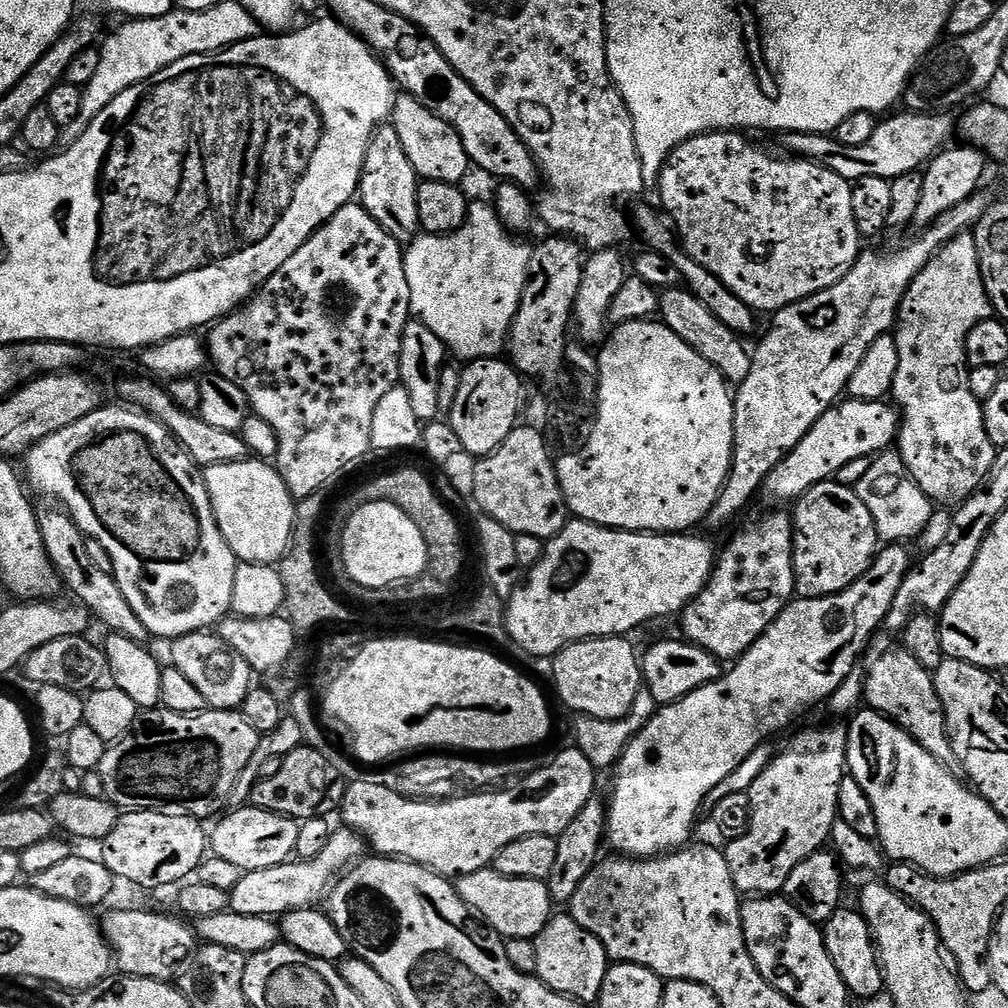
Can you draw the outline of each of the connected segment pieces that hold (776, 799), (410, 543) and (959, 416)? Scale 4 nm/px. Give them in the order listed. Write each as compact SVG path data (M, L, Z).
M840 722L832 723L836 724L829 728L808 728L805 732L798 733L781 752L779 749L773 755L770 766L766 766L766 770L754 778L754 786L747 791L752 803L750 826L746 834L727 841L723 849L737 892L749 897L783 893L786 878L790 878L790 870L794 870L798 862L810 858L810 854L821 851L827 845L824 843L827 842L832 827L837 827L838 824L840 787L846 775L850 751L847 727Z
M370 502L359 508L346 521L339 536L344 569L349 581L357 584L357 589L390 589L428 572L428 551L422 530L390 502Z
M971 231L959 232L951 242L945 244L939 252L933 256L932 260L926 267L916 275L914 282L906 290L904 300L900 304L900 311L896 313L896 322L894 325L894 335L896 337L896 345L898 346L898 374L894 374L894 386L890 393L891 399L894 401L895 407L900 414L900 431L898 433L898 453L908 468L909 477L916 483L921 490L929 497L933 505L952 504L951 506L959 506L964 501L970 499L976 491L984 487L992 468L996 464L997 448L990 442L990 438L986 438L986 426L984 425L984 409L982 401L974 398L974 394L970 390L970 371L968 359L966 358L966 338L970 334L970 330L974 330L974 326L978 326L980 320L993 319L994 313L992 304L988 300L988 295L984 289L982 282L982 274L980 273L980 263L978 262L978 250L976 249L976 237Z

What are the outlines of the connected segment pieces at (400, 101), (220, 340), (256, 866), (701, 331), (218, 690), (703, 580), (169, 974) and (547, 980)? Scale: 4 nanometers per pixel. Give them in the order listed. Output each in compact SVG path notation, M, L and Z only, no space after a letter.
M400 94L397 95L396 105L392 107L390 123L398 130L406 158L410 158L410 166L414 166L417 177L454 185L461 183L460 179L470 169L470 161L460 135L446 122L442 122L438 114L430 114L430 110L426 110L426 106L422 106L422 102L413 96Z
M353 202L344 208L339 208L293 256L286 258L286 262L282 262L280 269L259 288L251 299L241 304L235 312L221 316L207 329L206 352L210 357L211 367L213 364L216 367L213 369L219 375L234 382L234 386L238 386L242 394L246 394L248 407L255 415L266 418L266 422L274 426L274 434L278 434L278 454L274 467L286 482L294 498L321 491L325 487L323 484L330 483L343 468L358 463L367 452L370 452L372 448L370 426L374 426L374 410L378 410L378 402L382 402L386 393L400 384L400 347L411 310L410 286L406 282L404 252L401 244L390 234L386 234L386 230L382 230L382 226L374 222L374 218L370 218L363 204Z
M245 806L221 815L210 828L211 855L231 862L245 872L270 870L270 866L282 866L293 859L298 846L300 824L289 816L280 816L265 808Z
M677 286L661 291L658 316L666 327L674 330L678 338L682 338L682 342L686 342L686 346L702 354L702 358L706 358L710 366L720 371L729 385L740 385L746 374L750 374L752 352L744 349L745 341L726 326L722 326L722 322L718 322L718 318L714 318L714 314L710 314L710 310L706 310L706 306L702 306L702 302L698 302L698 298L694 298L694 294L687 288Z
M215 631L191 632L171 641L171 667L182 670L182 675L206 698L212 710L236 710L243 705L246 694L254 687L252 667Z
M575 518L569 519L558 535L551 537L545 543L542 558L527 573L526 579L513 591L513 594L506 601L506 607L502 613L502 623L508 632L508 640L516 643L524 652L532 656L545 656L551 658L557 652L561 652L566 644L573 644L579 640L592 640L595 636L622 636L627 637L628 632L656 620L659 616L672 616L683 613L684 607L689 604L697 594L708 584L712 573L712 567L716 564L718 555L717 549L712 549L708 540L703 540L696 534L653 534L650 532L620 532L616 528L603 528L597 524L591 524L585 520Z
M112 912L102 920L115 967L123 975L167 981L177 975L178 969L196 951L198 937L191 923L173 916L163 916L160 912Z
M571 914L553 915L537 934L534 950L538 957L538 970L534 974L550 990L578 1000L584 1006L595 1005L599 1001L610 961L602 942L598 942L590 930L582 930Z

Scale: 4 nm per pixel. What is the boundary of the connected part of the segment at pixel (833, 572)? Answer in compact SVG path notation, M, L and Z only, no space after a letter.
M835 479L824 480L816 484L805 496L795 501L794 535L792 537L792 557L796 575L796 596L813 600L819 596L833 596L849 588L860 576L863 576L876 559L878 539L875 520L866 508L865 502L856 493L855 487L838 484Z

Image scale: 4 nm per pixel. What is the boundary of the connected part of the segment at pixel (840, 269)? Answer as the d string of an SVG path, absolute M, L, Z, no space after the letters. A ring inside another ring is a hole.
M729 130L726 132L704 132L700 136L695 136L694 138L690 138L686 142L682 142L677 148L668 155L668 163L664 165L664 168L660 172L660 179L658 181L658 189L660 188L660 200L659 203L662 205L663 211L666 213L668 217L671 218L673 224L676 225L676 231L678 233L678 239L684 249L687 252L690 258L694 258L694 262L698 262L702 266L706 266L706 270L710 270L710 274L714 274L719 280L725 284L738 298L742 298L742 302L746 302L746 306L750 306L757 313L763 314L763 312L768 312L767 314L775 314L780 311L781 308L785 308L786 306L790 306L794 302L798 302L799 300L805 300L806 298L810 298L814 294L818 294L822 290L826 290L830 286L834 286L843 278L845 274L851 270L854 266L854 262L856 259L860 257L860 253L862 251L862 237L860 235L860 231L858 230L858 226L854 222L854 206L850 202L850 198L852 197L852 184L846 178L842 178L838 174L834 174L834 170L830 170L829 168L824 168L821 164L815 164L813 160L801 160L799 156L795 154L783 154L784 156L779 156L776 152L767 152L764 148L759 148L758 145L755 144L752 140L747 140L745 133L740 130Z

